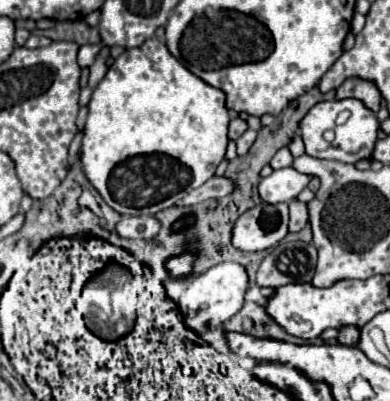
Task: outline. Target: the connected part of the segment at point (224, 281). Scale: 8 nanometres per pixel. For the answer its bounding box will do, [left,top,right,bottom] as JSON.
[179,262,249,332]

